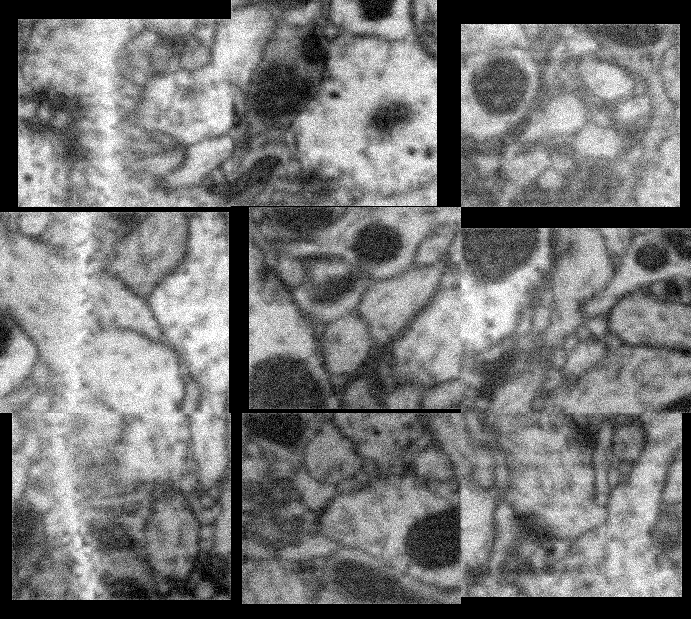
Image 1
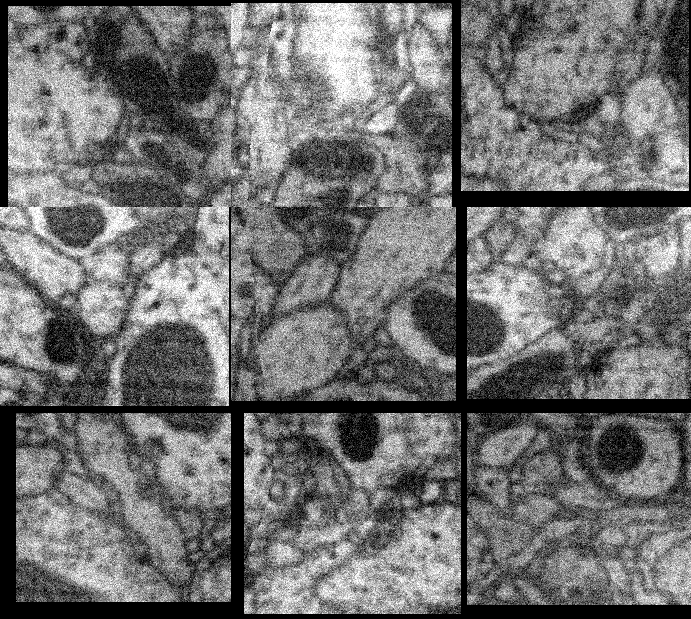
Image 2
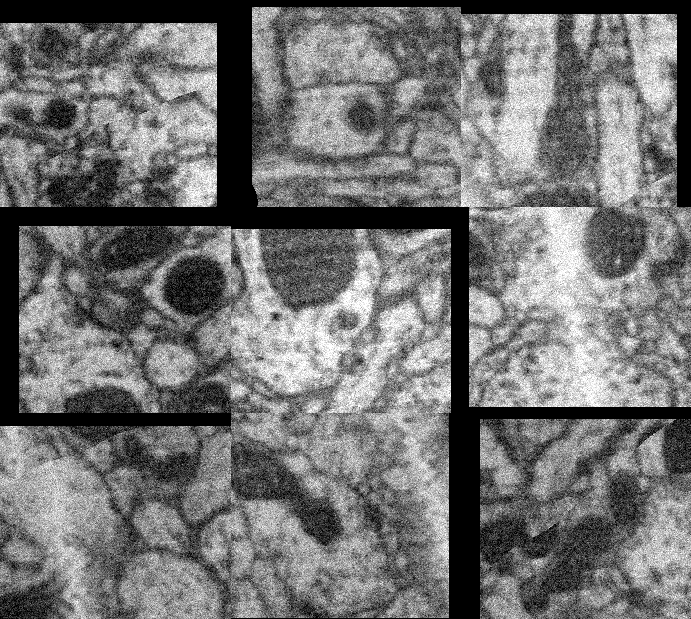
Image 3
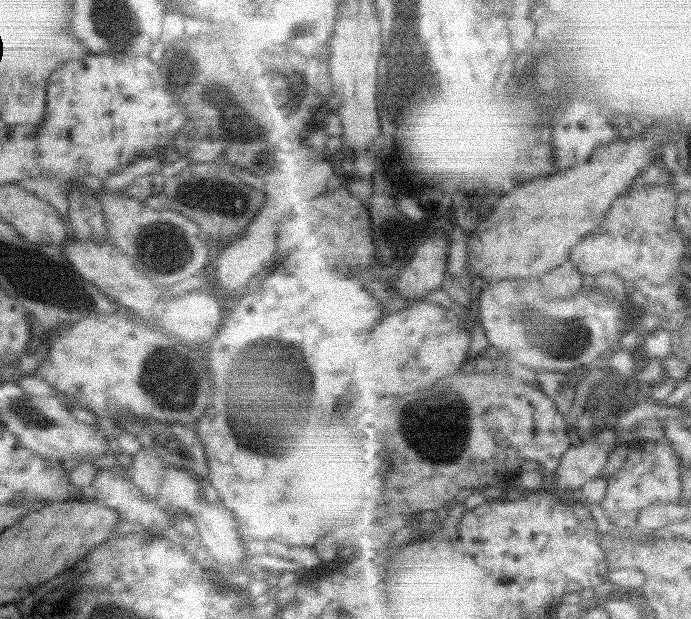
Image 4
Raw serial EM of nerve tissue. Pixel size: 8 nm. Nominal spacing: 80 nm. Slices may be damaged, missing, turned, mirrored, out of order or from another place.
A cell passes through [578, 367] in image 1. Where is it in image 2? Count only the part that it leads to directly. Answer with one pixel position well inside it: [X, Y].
[80, 490]

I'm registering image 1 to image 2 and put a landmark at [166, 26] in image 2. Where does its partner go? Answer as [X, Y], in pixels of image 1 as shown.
[252, 41]

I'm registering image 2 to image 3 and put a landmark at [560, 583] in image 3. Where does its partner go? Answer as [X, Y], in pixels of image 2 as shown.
[175, 125]

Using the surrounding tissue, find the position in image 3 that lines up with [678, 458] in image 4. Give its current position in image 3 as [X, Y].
[403, 120]

